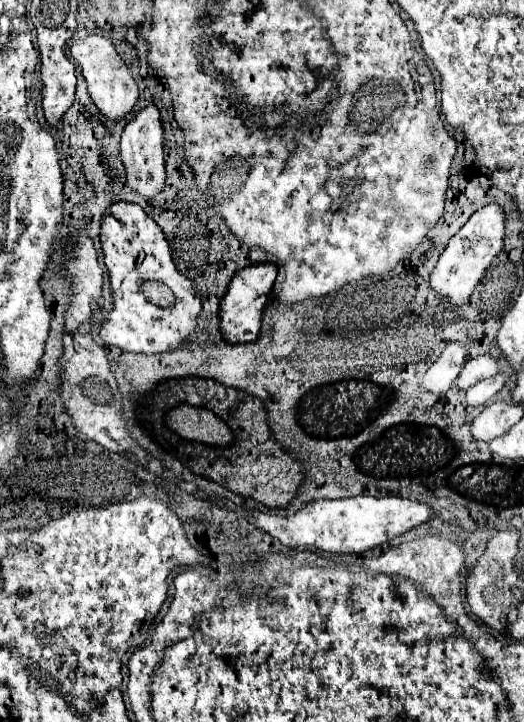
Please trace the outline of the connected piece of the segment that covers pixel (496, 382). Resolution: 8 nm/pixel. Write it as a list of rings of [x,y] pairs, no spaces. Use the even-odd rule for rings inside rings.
[[[494,375],[490,379],[484,379],[476,385],[472,385],[468,391],[466,391],[466,403],[472,405],[472,407],[478,407],[478,405],[484,405],[488,403],[502,387],[504,387],[504,375]]]

